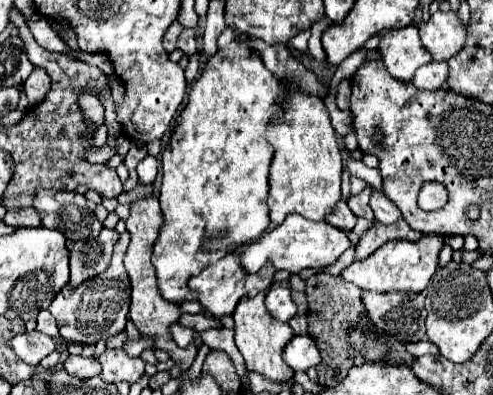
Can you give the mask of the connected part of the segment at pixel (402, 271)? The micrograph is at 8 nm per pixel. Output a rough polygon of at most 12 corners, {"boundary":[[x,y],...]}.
{"boundary":[[444,237],[388,241],[342,277],[360,289],[422,293]]}

